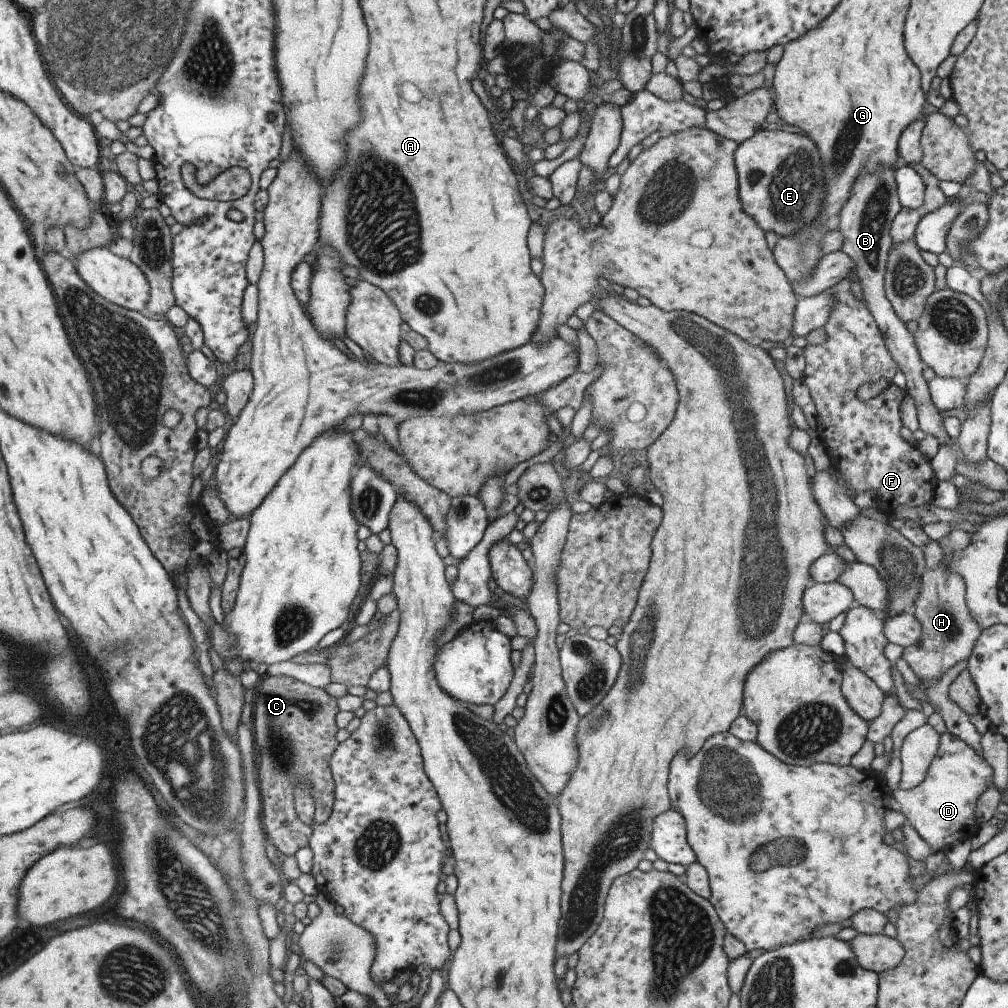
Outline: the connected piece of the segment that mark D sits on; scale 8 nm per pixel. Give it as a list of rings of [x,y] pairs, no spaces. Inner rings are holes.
[[[945,733],[939,737],[937,752],[929,763],[923,782],[911,790],[903,791],[899,788],[892,790],[889,800],[890,810],[903,812],[905,820],[934,852],[944,851],[954,842],[970,839],[978,831],[979,824],[973,816],[975,814],[975,804],[977,804],[979,794],[986,790],[991,780],[992,768],[979,756],[979,753],[961,742],[957,737]]]

